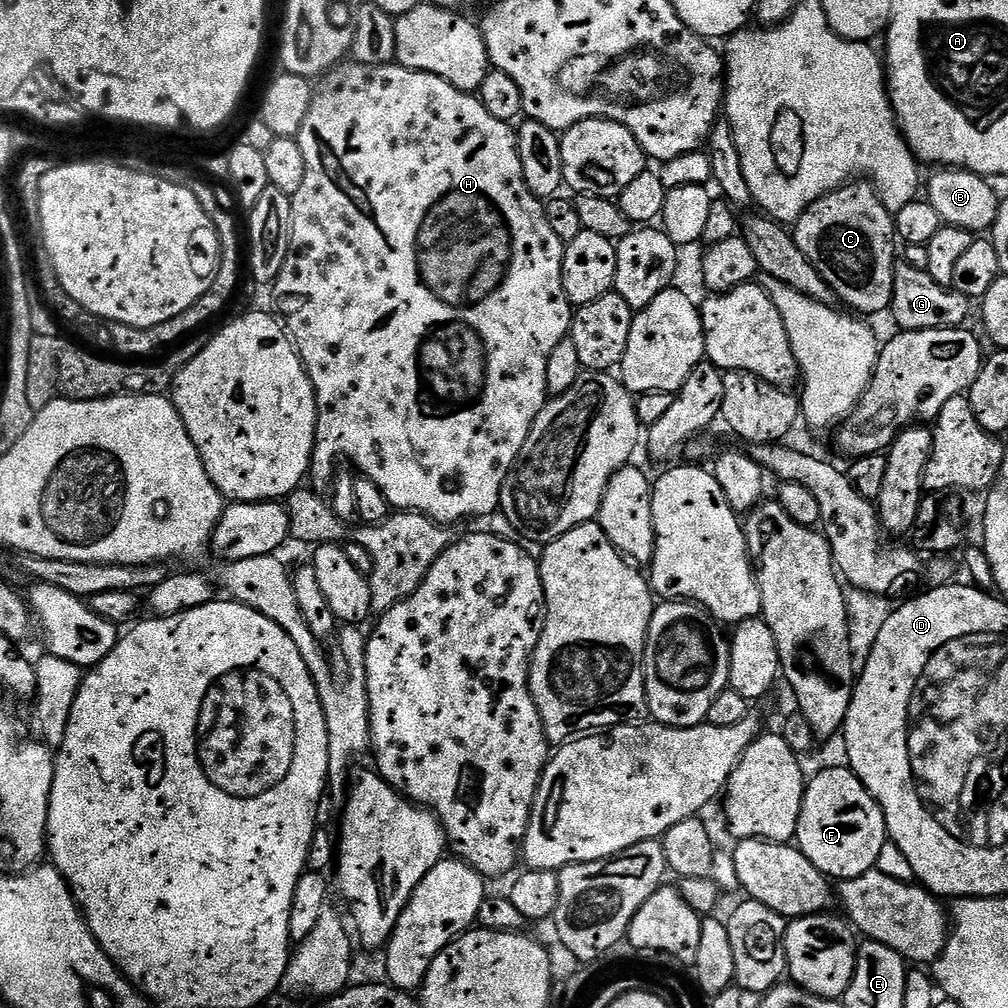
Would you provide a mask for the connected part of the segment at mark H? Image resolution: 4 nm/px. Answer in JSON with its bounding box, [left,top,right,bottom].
[274,62,574,526]

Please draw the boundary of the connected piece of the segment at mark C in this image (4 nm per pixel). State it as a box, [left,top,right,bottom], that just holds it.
[794,182,898,313]

